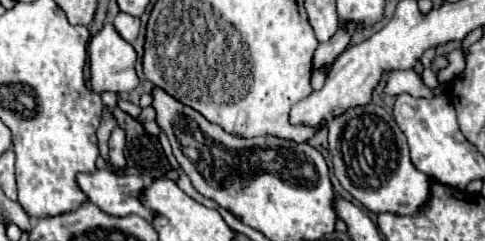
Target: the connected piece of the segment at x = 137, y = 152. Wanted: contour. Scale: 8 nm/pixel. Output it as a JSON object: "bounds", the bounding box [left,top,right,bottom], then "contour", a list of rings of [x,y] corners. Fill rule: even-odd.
{"bounds":[113,107,171,183],"contour":[[[115,107],[113,113],[119,121],[119,127],[123,127],[127,133],[127,165],[137,169],[147,183],[165,177],[167,171],[171,171],[171,165],[161,149],[159,139],[155,135],[149,135],[137,119],[127,115],[119,107]]]}

